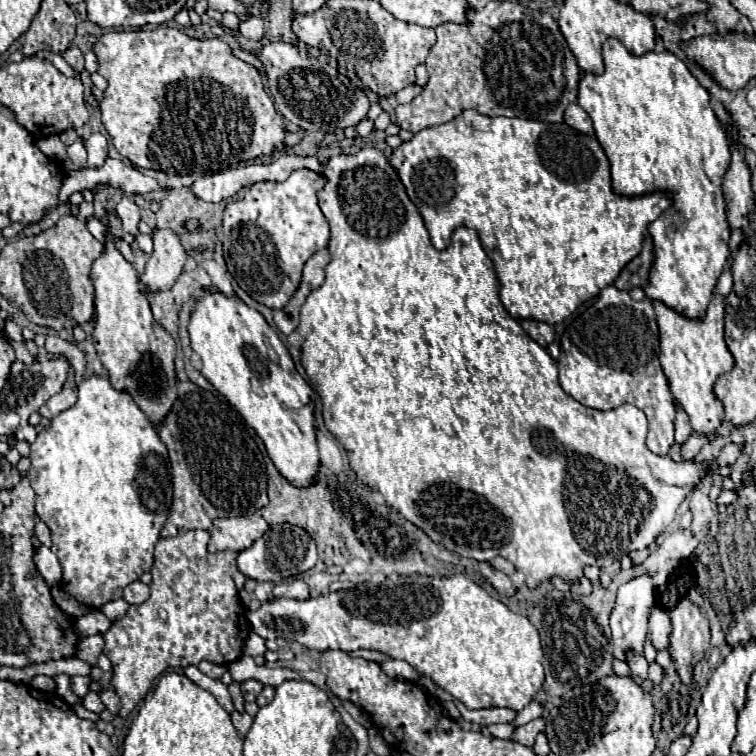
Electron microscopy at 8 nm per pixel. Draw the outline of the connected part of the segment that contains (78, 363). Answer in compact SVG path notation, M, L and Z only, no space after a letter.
M47 336L45 340L45 350L53 356L65 356L71 366L75 368L75 382L79 384L83 380L83 372L85 372L85 356L83 352L73 344L73 342L67 342L59 336Z

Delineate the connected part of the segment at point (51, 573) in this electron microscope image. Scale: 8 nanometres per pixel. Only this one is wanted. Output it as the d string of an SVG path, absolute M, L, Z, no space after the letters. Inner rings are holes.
M41 546L39 550L35 550L35 564L37 564L37 572L47 580L49 586L59 584L61 580L61 564L59 558L45 546Z

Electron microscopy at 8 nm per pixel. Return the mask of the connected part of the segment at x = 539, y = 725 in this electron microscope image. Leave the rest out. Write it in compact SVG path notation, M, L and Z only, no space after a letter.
M537 718L537 720L533 720L533 722L525 724L525 726L519 726L519 728L513 732L511 738L513 738L515 742L521 742L523 746L533 748L535 736L537 736L539 732L545 732L545 722L543 722L543 718Z

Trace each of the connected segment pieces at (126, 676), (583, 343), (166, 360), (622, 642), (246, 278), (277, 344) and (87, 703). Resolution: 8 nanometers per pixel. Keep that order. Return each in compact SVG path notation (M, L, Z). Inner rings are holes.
M189 530L175 538L161 538L155 544L155 562L151 568L151 596L139 606L129 606L127 614L121 620L115 620L113 626L103 634L105 638L105 656L113 664L113 688L121 698L119 716L125 718L139 704L141 698L149 692L153 680L163 674L167 668L185 668L189 664L197 666L201 660L227 666L235 662L243 644L249 636L249 620L245 608L239 600L237 588L233 584L233 574L237 572L235 552L207 552L209 532L207 530Z
M607 286L593 300L593 306L581 314L577 324L561 336L561 356L557 360L561 388L589 408L611 410L625 402L641 408L649 420L649 450L667 456L675 444L675 404L665 372L657 360L659 330L651 300L635 302L627 290Z
M115 212L105 214L107 240L103 242L103 254L91 266L91 280L95 288L95 310L97 324L93 330L93 346L109 372L111 386L117 390L127 390L135 396L135 402L153 424L159 424L163 416L171 410L177 392L175 392L175 342L169 332L165 332L153 318L147 288L139 280L139 274L131 262L123 258L111 238L121 238L123 228Z
M649 572L629 580L627 584L623 584L617 592L617 602L615 608L611 612L611 644L613 644L613 656L623 660L623 652L627 650L637 650L643 652L643 642L645 642L645 634L648 631L649 612L656 605L655 588L653 588L653 578Z
M307 168L291 172L285 182L257 182L243 200L229 202L223 216L223 254L239 288L273 310L283 308L301 280L305 262L327 246L329 224L319 210L317 192L323 176Z
M207 288L205 294L197 300L187 330L189 330L193 352L197 352L203 360L201 374L229 400L229 404L257 432L277 470L287 480L291 480L291 484L299 484L299 486L311 484L319 466L319 452L315 444L313 400L311 400L313 388L295 370L291 354L287 352L285 344L279 340L277 332L265 322L265 318L255 308L247 306L237 296L227 296L213 288ZM269 348L277 354L277 362L269 358Z
M87 692L87 696L81 700L81 704L87 708L87 710L91 710L91 712L95 712L95 714L99 714L101 710L105 710L105 706L103 706L103 702L99 700L99 696L95 694L95 692Z

